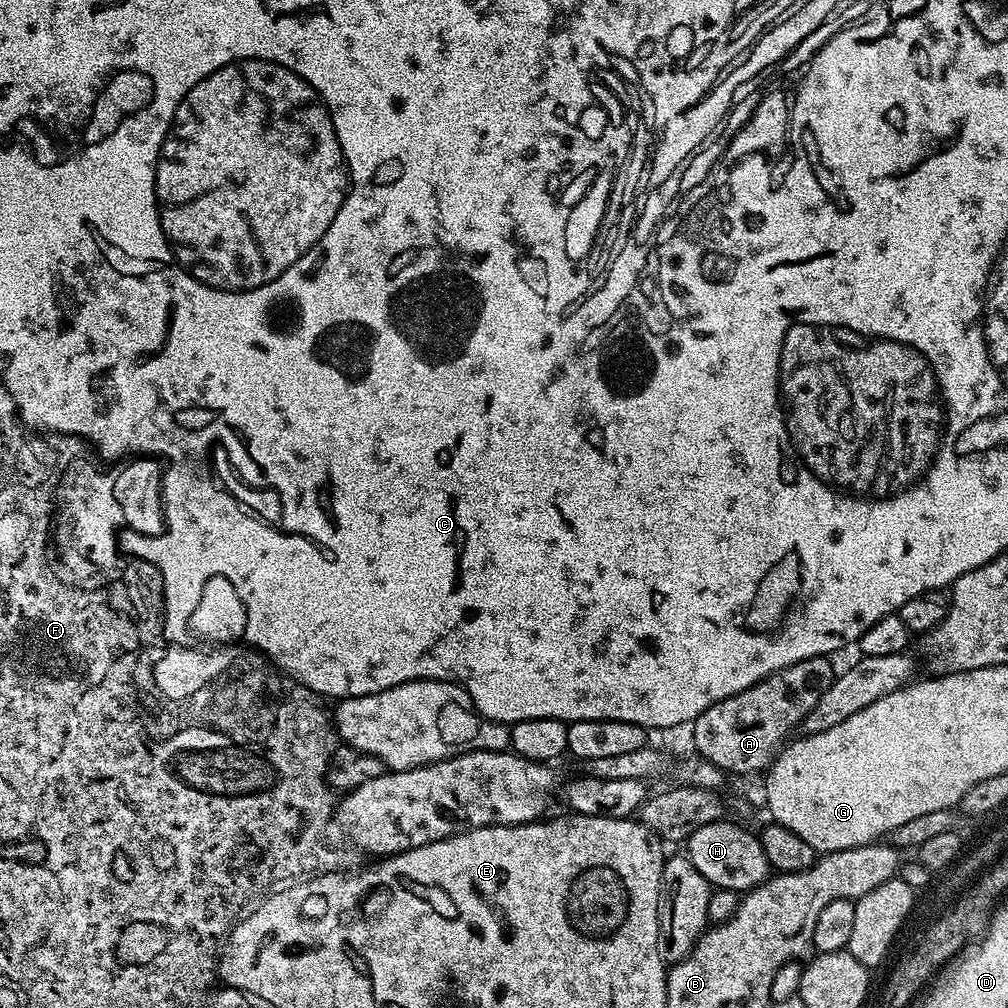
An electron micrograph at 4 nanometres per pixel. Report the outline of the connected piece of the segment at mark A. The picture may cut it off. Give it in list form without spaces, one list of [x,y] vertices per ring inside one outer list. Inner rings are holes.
[[[826,656],[794,662],[794,666],[786,666],[746,690],[714,702],[690,725],[695,755],[714,762],[725,774],[737,772],[744,776],[747,772],[763,773],[771,768],[777,752],[793,735],[791,732],[803,725],[818,698],[830,690],[834,679],[832,662]]]

